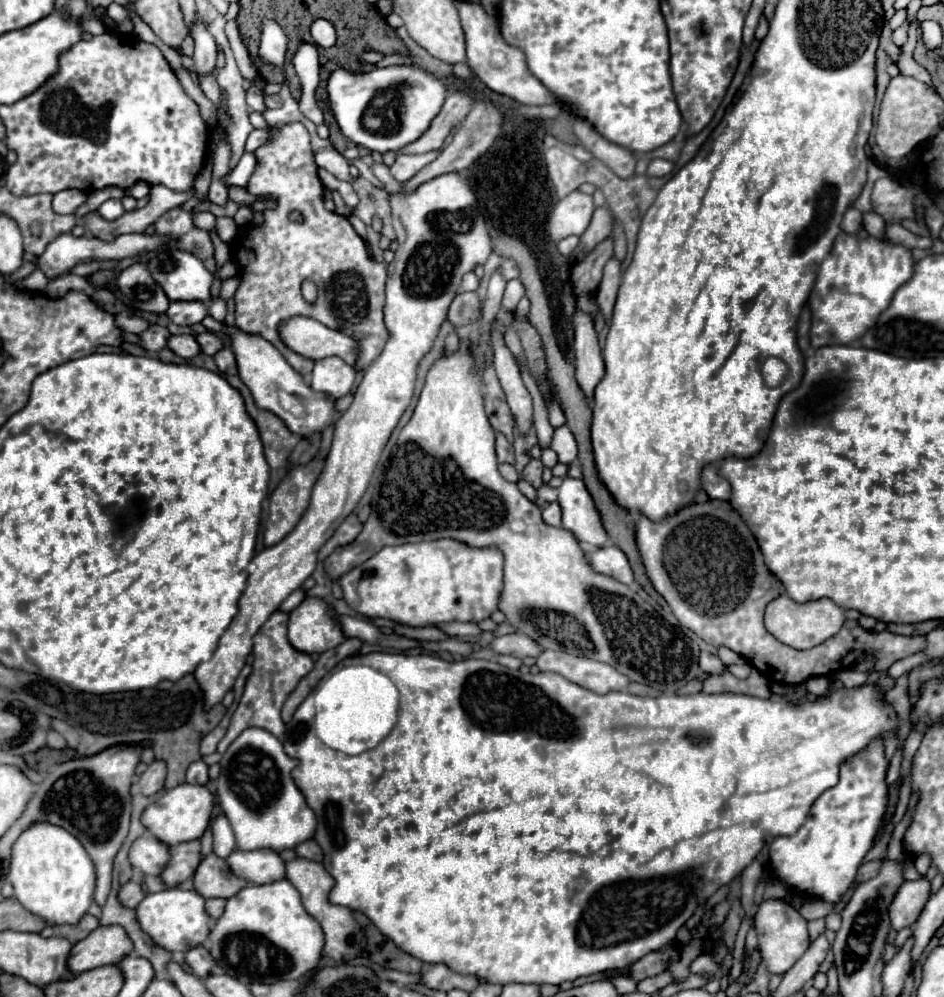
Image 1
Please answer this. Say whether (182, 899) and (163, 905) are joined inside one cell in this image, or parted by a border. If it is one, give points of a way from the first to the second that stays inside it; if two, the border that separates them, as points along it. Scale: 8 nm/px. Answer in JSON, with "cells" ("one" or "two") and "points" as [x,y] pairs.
{"cells":"one","points":[[162,902]]}

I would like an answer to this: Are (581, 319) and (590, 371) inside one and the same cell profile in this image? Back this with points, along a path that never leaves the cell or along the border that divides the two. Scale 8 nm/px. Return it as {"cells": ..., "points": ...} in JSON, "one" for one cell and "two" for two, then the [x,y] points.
{"cells":"one","points":[[588,343]]}

